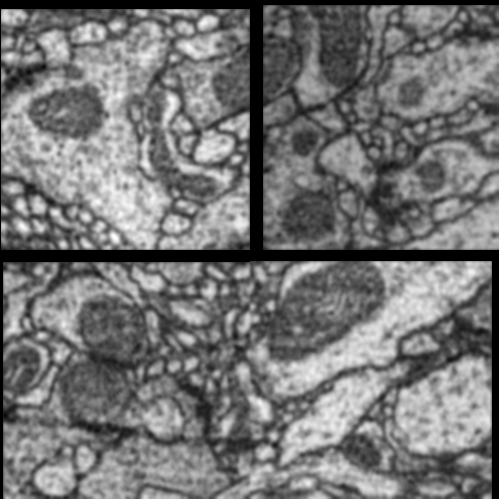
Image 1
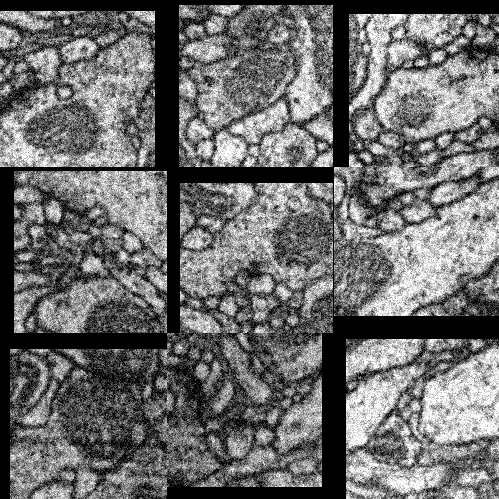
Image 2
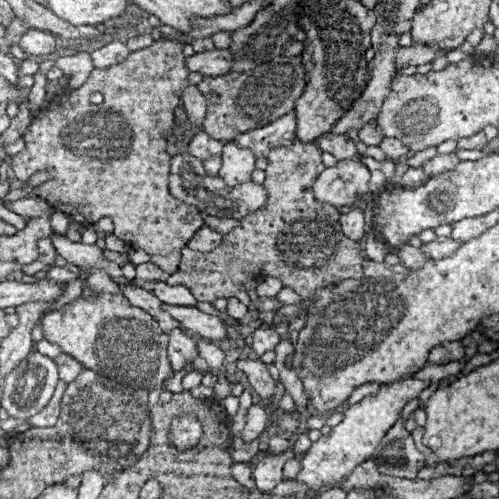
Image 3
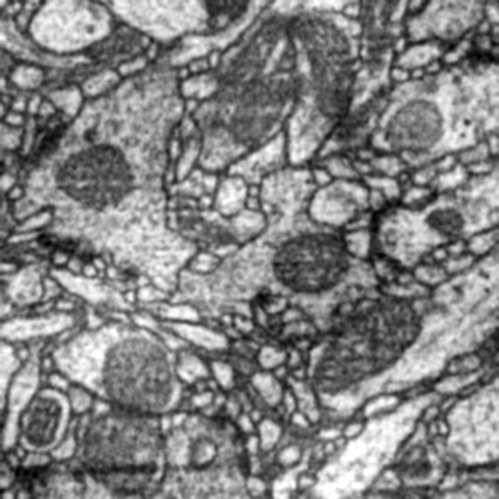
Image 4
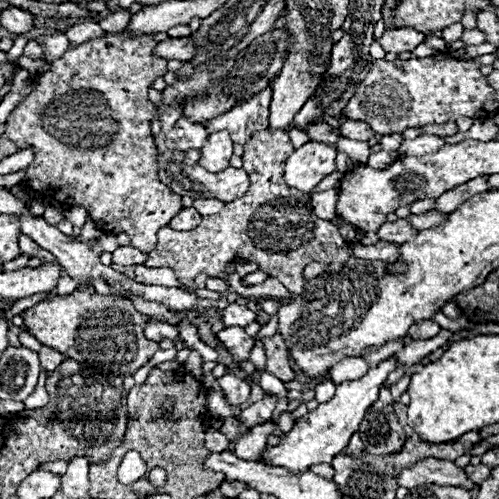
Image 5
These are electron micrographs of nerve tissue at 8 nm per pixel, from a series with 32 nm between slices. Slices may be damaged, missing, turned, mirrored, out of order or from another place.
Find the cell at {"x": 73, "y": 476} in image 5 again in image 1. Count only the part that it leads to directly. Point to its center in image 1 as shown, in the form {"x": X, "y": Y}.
{"x": 85, "y": 459}

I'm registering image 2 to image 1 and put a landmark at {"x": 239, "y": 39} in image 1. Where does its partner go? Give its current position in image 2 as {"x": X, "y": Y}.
{"x": 246, "y": 41}

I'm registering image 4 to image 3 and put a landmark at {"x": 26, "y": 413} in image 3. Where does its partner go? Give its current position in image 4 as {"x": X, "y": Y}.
{"x": 42, "y": 448}

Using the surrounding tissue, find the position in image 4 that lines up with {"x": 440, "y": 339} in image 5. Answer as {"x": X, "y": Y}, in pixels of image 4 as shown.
{"x": 480, "y": 371}

